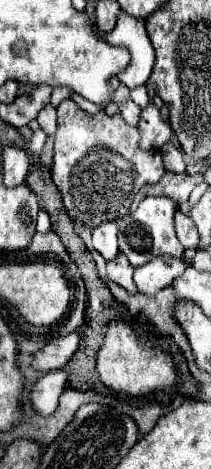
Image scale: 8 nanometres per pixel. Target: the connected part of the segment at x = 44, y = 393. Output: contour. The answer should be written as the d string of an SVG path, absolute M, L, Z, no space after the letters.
M55 369L41 375L39 381L31 389L33 407L41 415L51 415L57 409L59 397L65 389L67 389L67 373L63 369Z

